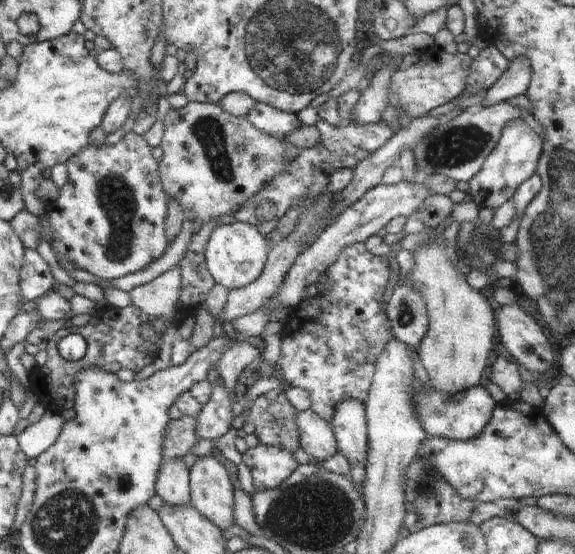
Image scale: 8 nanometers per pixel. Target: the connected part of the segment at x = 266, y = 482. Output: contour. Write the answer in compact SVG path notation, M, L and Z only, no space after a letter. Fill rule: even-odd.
M258 444L243 454L244 464L251 470L253 490L268 492L284 484L299 466L295 454L282 448Z

